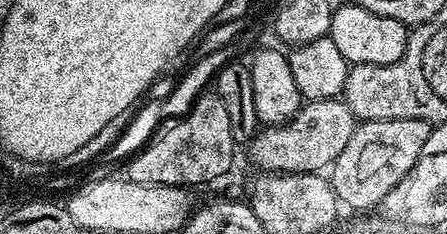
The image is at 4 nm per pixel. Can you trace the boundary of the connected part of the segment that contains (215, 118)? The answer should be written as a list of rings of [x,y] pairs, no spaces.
[[[203,93],[183,115],[163,120],[145,146],[126,160],[128,183],[165,185],[194,189],[198,183],[211,183],[231,167],[237,144],[225,110],[225,101],[217,93]]]

